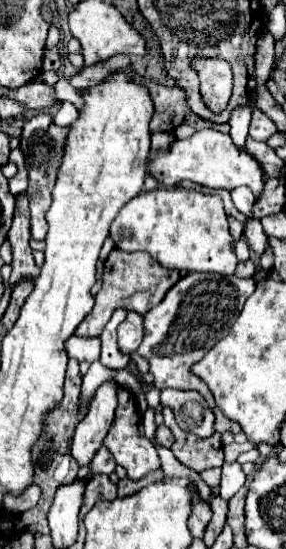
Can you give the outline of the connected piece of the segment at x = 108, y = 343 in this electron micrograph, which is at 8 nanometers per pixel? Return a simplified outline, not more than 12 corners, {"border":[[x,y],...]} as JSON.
{"border":[[114,311],[100,341],[100,363],[108,369],[126,369],[130,357],[116,345],[116,329],[126,311]]}

